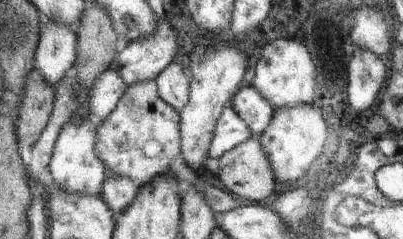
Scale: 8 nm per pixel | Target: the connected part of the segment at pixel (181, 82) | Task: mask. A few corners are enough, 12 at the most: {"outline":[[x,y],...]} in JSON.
{"outline":[[171,63],[156,78],[159,92],[177,112],[191,98],[191,76]]}

